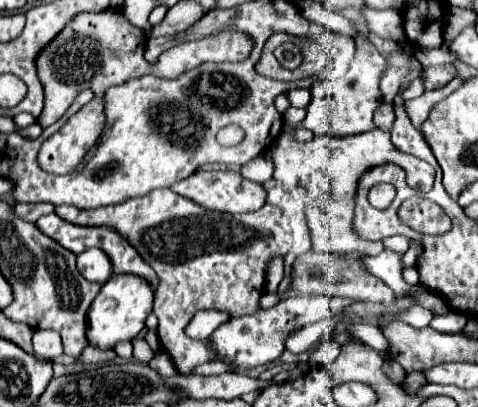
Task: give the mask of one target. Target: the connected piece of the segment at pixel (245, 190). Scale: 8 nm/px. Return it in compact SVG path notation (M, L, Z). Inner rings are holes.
M197 170L187 180L175 182L171 186L171 190L177 192L179 196L185 196L185 198L193 200L195 204L199 204L207 210L215 210L215 212L243 214L243 212L255 212L265 204L265 190L261 188L261 184L245 180L239 172L201 172L201 170Z

